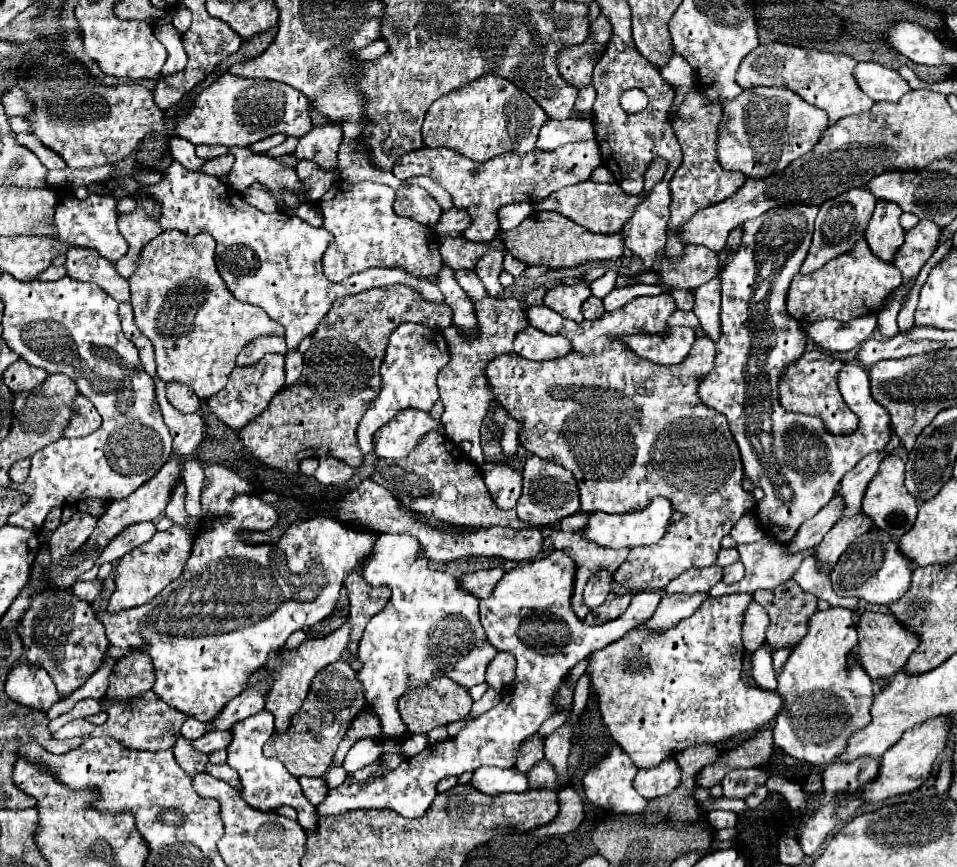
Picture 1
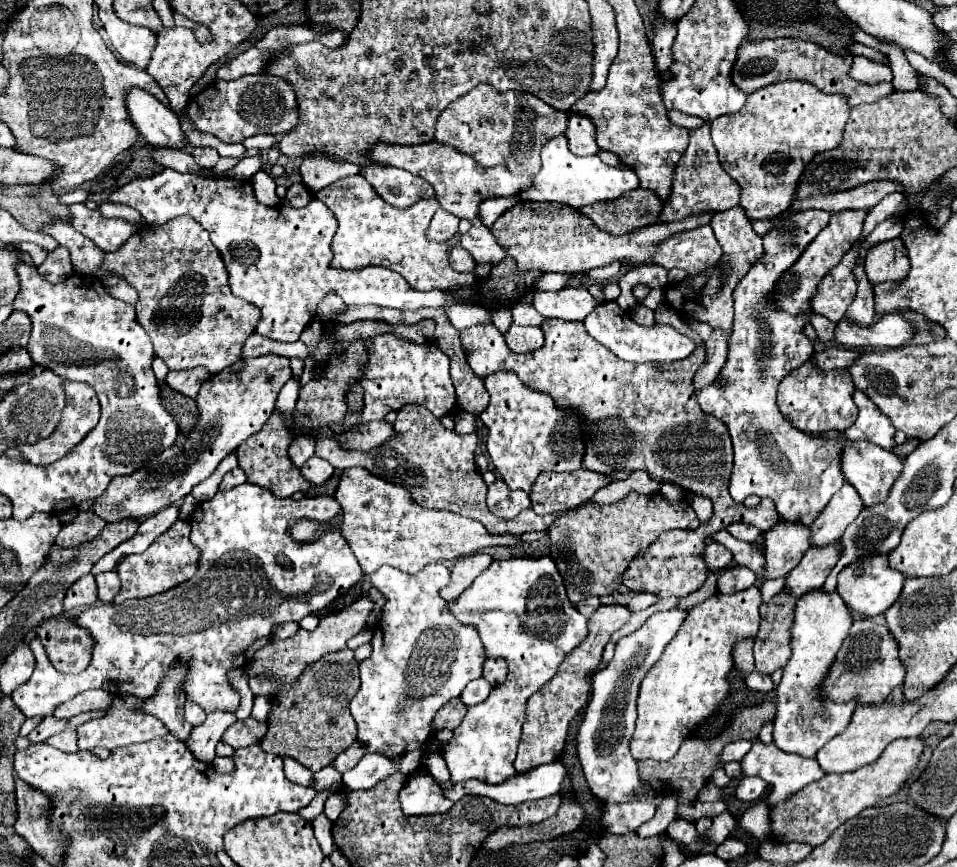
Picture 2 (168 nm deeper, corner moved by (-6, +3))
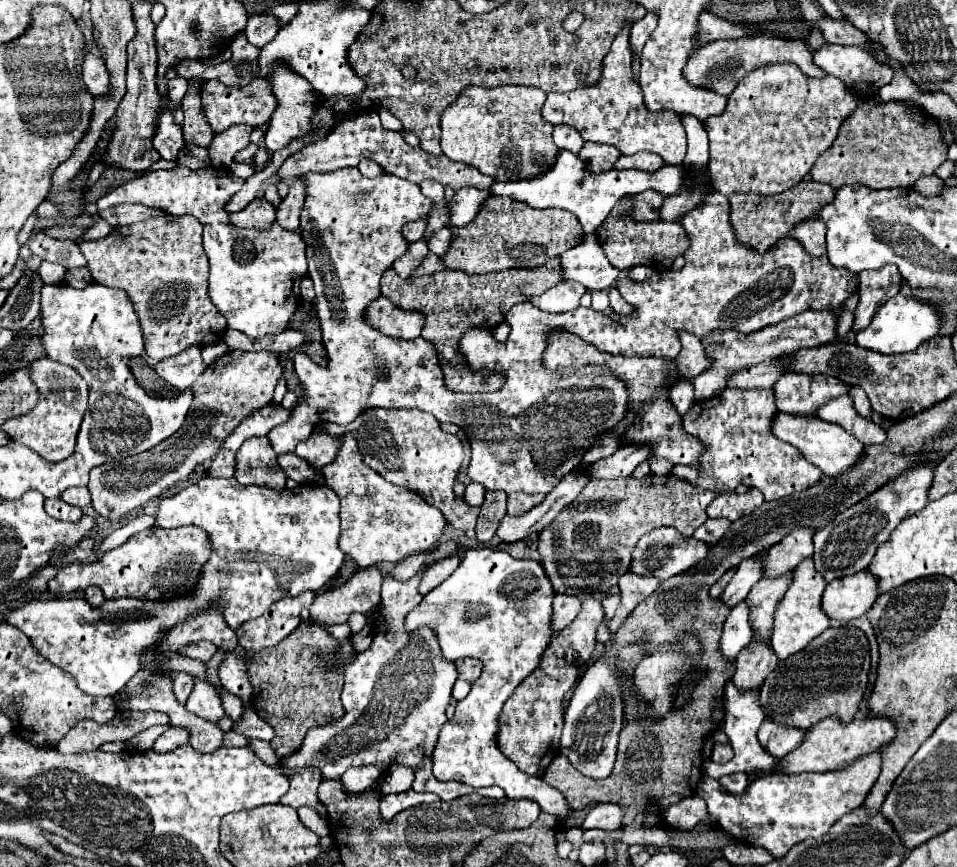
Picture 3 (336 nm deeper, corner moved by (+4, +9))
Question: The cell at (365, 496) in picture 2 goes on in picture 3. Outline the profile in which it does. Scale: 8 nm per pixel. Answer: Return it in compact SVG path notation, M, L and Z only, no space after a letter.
M348 433L336 459L322 469L326 485L340 499L340 549L360 567L372 567L378 563L398 563L406 555L434 551L440 543L446 519L442 513L428 505L418 493L398 487L382 479L370 469L358 453L356 439Z

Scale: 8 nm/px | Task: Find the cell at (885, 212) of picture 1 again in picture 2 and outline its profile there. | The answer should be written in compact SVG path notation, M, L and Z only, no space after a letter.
M890 239L878 243L868 251L866 257L866 275L872 285L880 285L884 281L902 283L908 275L908 259L900 249L900 239Z

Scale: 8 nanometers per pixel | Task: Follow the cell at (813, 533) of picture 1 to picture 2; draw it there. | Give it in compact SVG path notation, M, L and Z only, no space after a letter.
M776 523L766 533L764 579L778 579L792 571L810 547L810 529L806 525Z

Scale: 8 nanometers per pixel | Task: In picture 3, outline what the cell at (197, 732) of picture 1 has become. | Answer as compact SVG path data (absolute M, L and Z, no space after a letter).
M178 673L174 675L174 695L176 695L176 701L180 705L186 705L186 699L190 697L192 693L192 677L186 675L186 673Z

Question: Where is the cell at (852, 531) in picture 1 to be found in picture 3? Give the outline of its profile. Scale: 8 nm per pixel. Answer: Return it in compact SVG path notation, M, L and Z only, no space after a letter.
M786 571L786 575L780 575L776 579L762 577L752 591L748 593L748 605L752 607L750 613L750 625L760 637L770 637L772 633L772 619L776 611L776 603L780 603L782 595L786 593L786 587L790 587L792 571Z

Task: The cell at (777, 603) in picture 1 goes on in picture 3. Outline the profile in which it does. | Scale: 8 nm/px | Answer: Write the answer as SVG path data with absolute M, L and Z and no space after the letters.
M752 637L750 643L736 657L736 673L732 677L734 685L752 689L760 687L770 671L774 671L778 659L772 651L770 639Z

